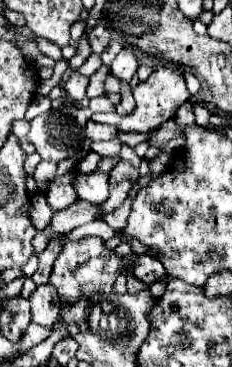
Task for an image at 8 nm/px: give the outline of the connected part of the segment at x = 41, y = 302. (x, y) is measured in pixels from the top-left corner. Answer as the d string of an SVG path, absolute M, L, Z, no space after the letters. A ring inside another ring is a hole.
M51 284L37 286L29 302L31 302L31 314L35 324L53 326L57 322L57 316L61 314L61 298L57 296L57 290Z

